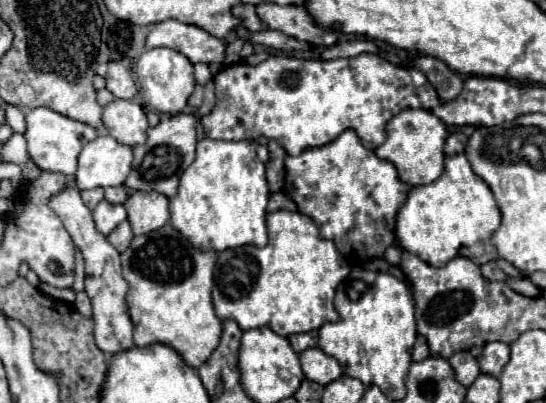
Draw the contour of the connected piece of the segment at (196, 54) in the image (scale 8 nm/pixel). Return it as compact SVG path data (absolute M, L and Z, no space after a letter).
M165 20L151 26L147 36L147 48L173 48L187 56L193 64L197 62L217 62L225 60L225 46L219 38L207 34L205 30L189 24L181 24L177 20Z

